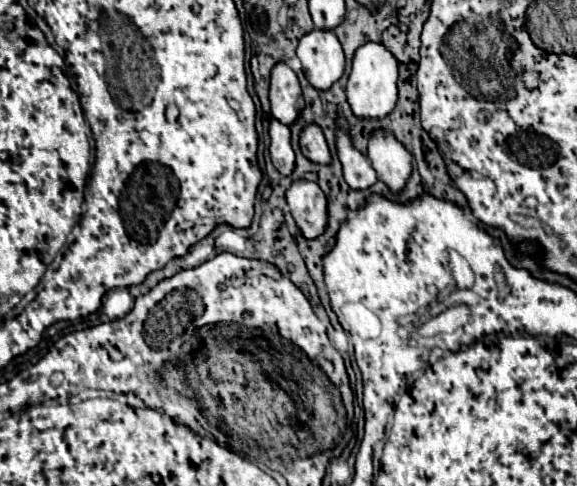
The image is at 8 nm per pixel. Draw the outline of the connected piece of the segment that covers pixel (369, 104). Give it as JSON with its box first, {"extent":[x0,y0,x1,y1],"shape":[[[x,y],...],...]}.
{"extent":[347,43,397,119],"shape":[[[367,43],[357,49],[353,57],[353,69],[347,81],[347,101],[357,119],[383,119],[397,103],[397,61],[395,57],[377,43]]]}

